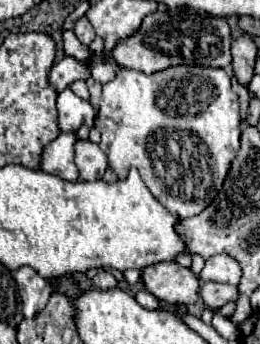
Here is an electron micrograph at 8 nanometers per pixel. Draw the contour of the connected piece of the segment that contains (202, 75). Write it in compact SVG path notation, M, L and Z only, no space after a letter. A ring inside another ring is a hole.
M176 65L150 75L120 67L116 77L102 87L98 127L102 133L100 149L108 155L118 179L126 179L130 167L136 167L150 193L182 219L202 213L214 201L240 149L240 105L230 89L230 75L226 69L202 65Z

